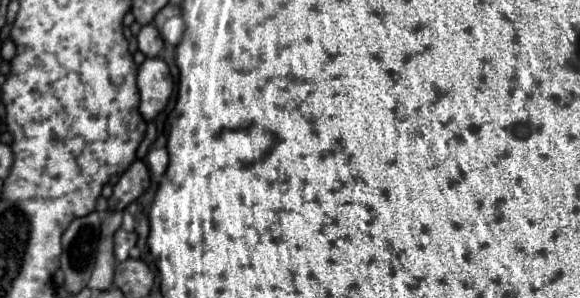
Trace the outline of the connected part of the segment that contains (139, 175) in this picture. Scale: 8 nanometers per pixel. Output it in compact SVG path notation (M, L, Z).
M136 160L118 180L118 184L114 186L112 196L108 198L108 210L116 212L116 210L124 210L130 202L138 200L146 186L150 186L150 174L148 168L142 160Z

